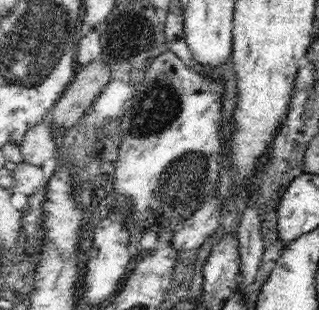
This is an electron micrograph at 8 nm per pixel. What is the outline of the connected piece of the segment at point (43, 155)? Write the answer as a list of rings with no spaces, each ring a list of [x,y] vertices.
[[[46,118],[41,124],[29,128],[20,142],[22,160],[41,167],[50,158],[55,157],[58,148],[59,135],[52,129],[52,124]]]

